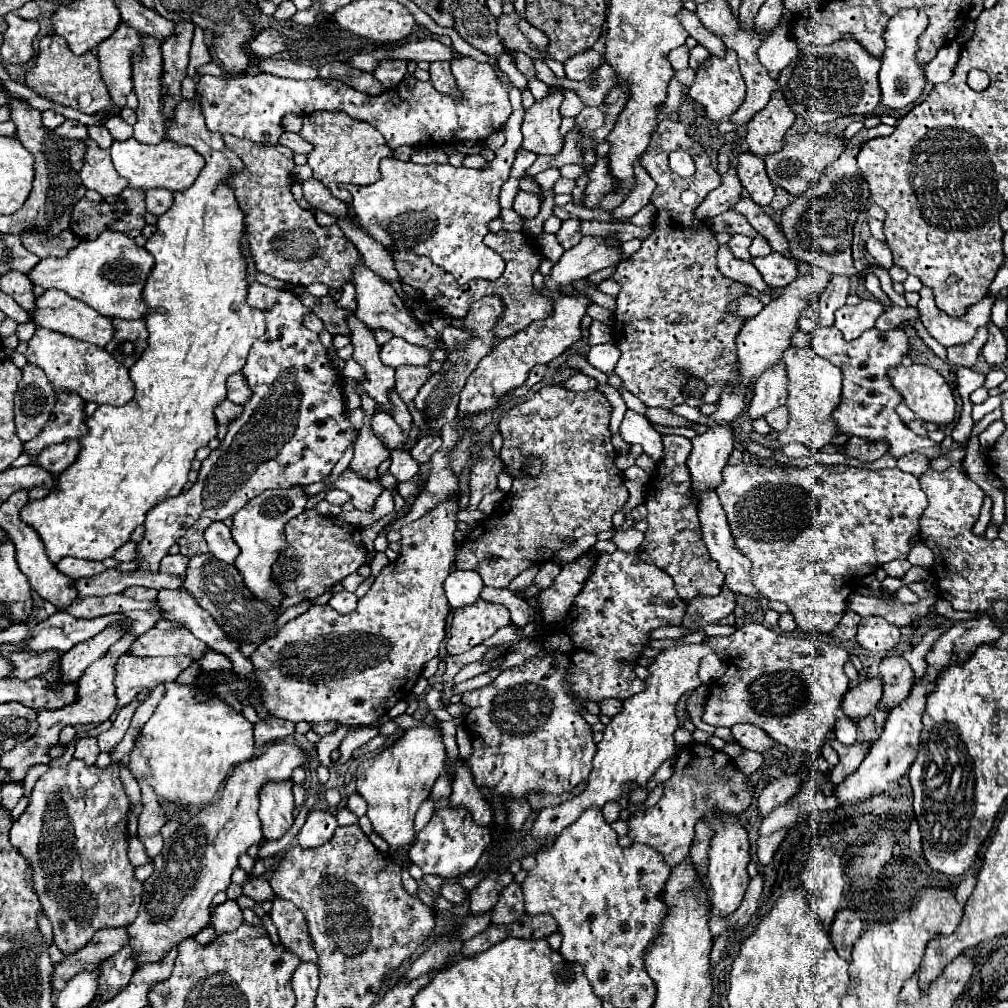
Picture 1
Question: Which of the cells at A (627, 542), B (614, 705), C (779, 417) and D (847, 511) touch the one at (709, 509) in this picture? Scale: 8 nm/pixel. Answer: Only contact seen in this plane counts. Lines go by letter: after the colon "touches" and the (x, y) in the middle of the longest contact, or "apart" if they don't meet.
A: apart
B: apart
C: apart
D: touches (734, 543)

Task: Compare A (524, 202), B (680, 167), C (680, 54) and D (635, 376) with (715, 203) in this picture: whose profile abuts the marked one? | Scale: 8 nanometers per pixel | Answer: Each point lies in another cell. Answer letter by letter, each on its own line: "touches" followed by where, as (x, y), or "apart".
A: apart
B: apart
C: apart
D: touches (702, 200)

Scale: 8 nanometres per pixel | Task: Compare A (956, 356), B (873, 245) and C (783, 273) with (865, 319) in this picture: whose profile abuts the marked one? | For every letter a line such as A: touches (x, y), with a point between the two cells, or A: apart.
A: apart
B: apart
C: apart

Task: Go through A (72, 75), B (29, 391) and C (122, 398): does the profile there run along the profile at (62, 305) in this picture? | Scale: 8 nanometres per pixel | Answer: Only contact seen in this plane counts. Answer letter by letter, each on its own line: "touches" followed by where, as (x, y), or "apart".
A: apart
B: apart
C: touches (70, 336)

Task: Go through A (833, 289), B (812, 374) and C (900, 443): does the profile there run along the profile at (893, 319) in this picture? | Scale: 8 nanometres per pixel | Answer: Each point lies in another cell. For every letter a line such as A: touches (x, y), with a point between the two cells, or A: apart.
A: apart
B: apart
C: touches (887, 330)

